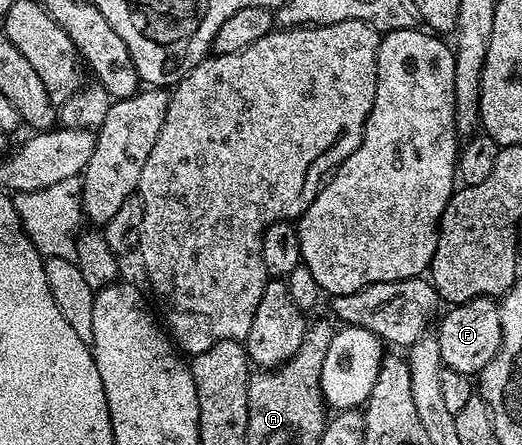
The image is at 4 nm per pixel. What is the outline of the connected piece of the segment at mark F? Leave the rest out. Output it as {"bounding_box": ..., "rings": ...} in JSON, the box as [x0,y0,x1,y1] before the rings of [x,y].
{"bounding_box":[435,296,503,377],"rings":[[[480,296],[466,304],[455,304],[448,309],[445,317],[440,317],[435,328],[435,335],[439,342],[439,354],[443,358],[445,367],[459,370],[459,374],[476,377],[499,354],[501,339],[503,338],[503,322],[501,321],[501,306],[496,299]]]}

